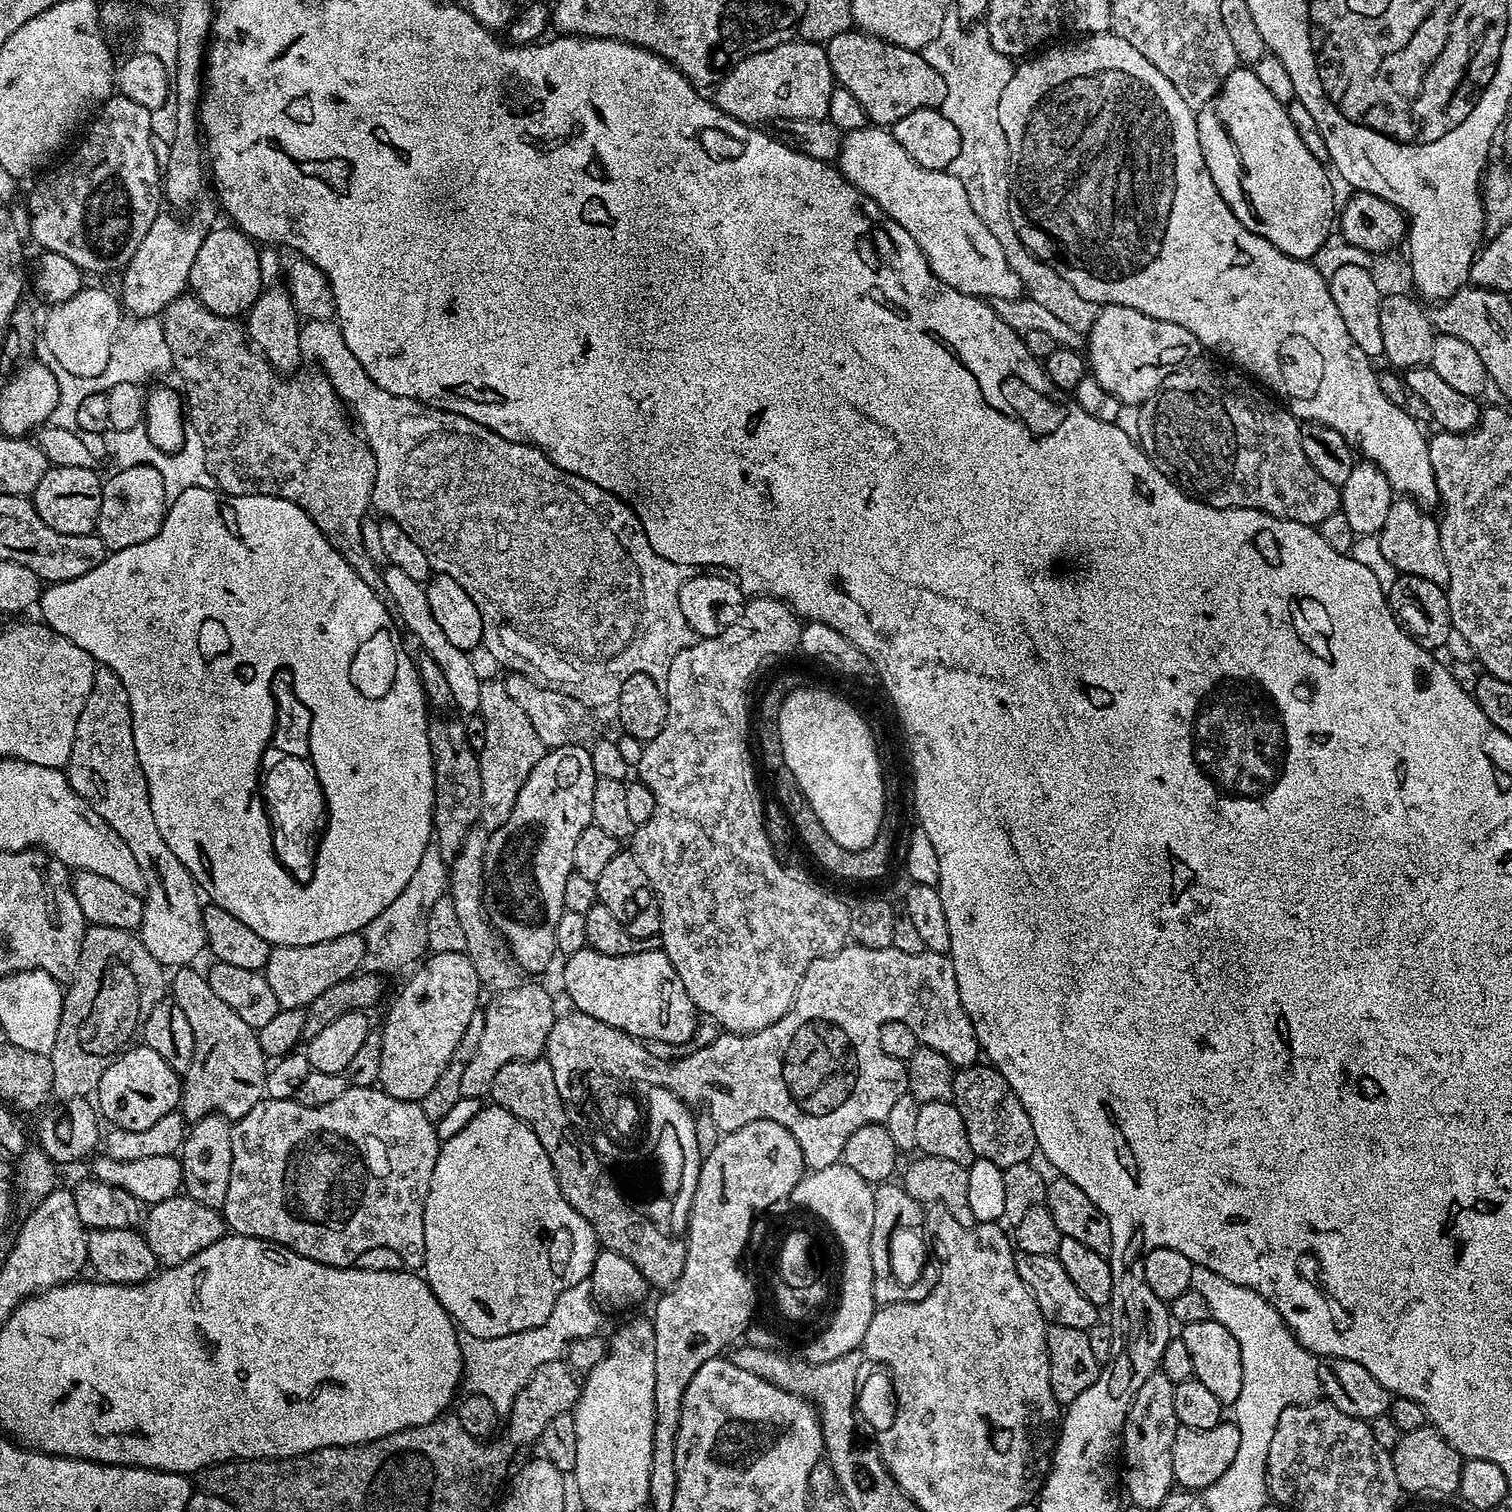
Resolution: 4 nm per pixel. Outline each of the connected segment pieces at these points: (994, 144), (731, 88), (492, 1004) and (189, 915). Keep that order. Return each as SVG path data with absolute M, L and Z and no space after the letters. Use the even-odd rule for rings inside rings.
M956 10L948 11L942 22L942 30L938 30L938 38L927 44L922 52L930 63L936 65L938 74L942 74L942 82L946 82L942 111L950 122L954 122L960 144L968 144L968 148L976 152L972 160L1002 159L1006 134L998 118L998 102L1002 98L1002 90L1006 90L1006 82L1010 82L1012 77L1013 57L998 54L998 50L994 50L989 42L985 29L969 27ZM996 148L1000 148L1000 152L996 152Z
M799 38L775 44L741 56L725 76L723 73L719 77L714 95L716 107L749 126L759 125L756 124L759 120L825 119L828 96L834 87L827 51L821 45Z
M522 984L514 986L500 993L495 1000L489 1002L482 1022L482 1030L486 1035L479 1036L476 1042L476 1050L468 1054L466 1067L463 1074L462 1086L465 1093L472 1094L478 1098L484 1097L491 1091L494 1076L504 1065L514 1060L535 1060L541 1057L541 1054L547 1047L549 1031L555 1024L556 1010L552 1004L552 998L549 992L540 984Z
M97 667L94 674L94 686L78 718L66 775L70 786L92 805L92 809L108 823L110 830L126 842L130 854L134 854L134 862L144 879L144 909L138 929L139 941L163 966L191 965L191 960L206 948L201 893L186 866L174 858L174 850L170 850L170 846L162 842L162 834L158 834L154 810L150 810L148 783L134 750L128 695L118 674L109 668Z

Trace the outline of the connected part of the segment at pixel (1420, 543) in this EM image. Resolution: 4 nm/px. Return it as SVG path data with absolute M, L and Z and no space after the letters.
M1393 499L1390 514L1386 514L1386 522L1378 533L1380 552L1384 555L1381 557L1383 563L1394 566L1400 574L1426 578L1426 582L1444 586L1450 578L1450 566L1442 550L1439 527L1424 512L1427 511L1414 500Z

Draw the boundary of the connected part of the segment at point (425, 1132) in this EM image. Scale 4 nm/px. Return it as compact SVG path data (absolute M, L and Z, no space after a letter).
M349 1087L342 1098L334 1098L326 1106L311 1108L302 1106L296 1099L259 1100L242 1119L232 1124L232 1161L230 1162L230 1186L226 1190L226 1202L222 1209L224 1223L235 1235L253 1236L259 1240L269 1240L282 1248L289 1248L314 1262L333 1264L335 1268L351 1265L360 1252L370 1247L386 1247L394 1250L402 1258L404 1268L420 1270L426 1258L426 1222L424 1221L424 1203L434 1170L434 1162L440 1153L441 1137L436 1137L437 1125L422 1114L419 1103L399 1100L386 1094L379 1087Z

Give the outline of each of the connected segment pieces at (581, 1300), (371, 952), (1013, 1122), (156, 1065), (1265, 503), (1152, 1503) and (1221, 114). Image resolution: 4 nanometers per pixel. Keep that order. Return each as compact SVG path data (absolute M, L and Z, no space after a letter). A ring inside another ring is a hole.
M587 1279L562 1290L550 1310L548 1319L540 1325L518 1333L509 1333L507 1336L475 1336L461 1331L456 1342L460 1348L463 1379L472 1383L471 1391L490 1398L496 1409L507 1409L513 1396L524 1387L525 1380L536 1369L552 1360L561 1359L572 1340L591 1336L597 1331L596 1308L592 1302L594 1303L592 1281Z
M430 842L418 862L418 869L406 888L394 902L378 914L362 930L364 938L363 969L370 974L389 974L392 970L411 969L427 953L426 930L424 929L423 912L426 912L438 898L448 890L448 864L441 854L439 845ZM412 962L414 962L412 964ZM412 964L412 965L411 965Z
M977 1062L970 1068L959 1069L952 1078L951 1101L958 1114L962 1114L962 1122L966 1122L966 1138L970 1138L973 1157L989 1160L994 1166L1006 1169L1029 1163L1038 1152L1030 1116L997 1068Z
M147 1046L139 1047L121 1051L109 1063L94 1093L103 1119L112 1120L108 1122L126 1130L146 1130L146 1126L154 1126L158 1118L177 1111L182 1091L182 1080L178 1073L162 1062L162 1057L154 1054L154 1050Z
M1193 359L1169 374L1162 382L1162 386L1158 386L1156 393L1139 405L1140 421L1137 422L1136 428L1140 431L1140 436L1138 435L1140 447L1152 459L1154 466L1158 466L1158 470L1162 470L1164 476L1172 477L1181 488L1187 490L1193 497L1203 500L1205 504L1213 504L1215 508L1259 508L1261 512L1277 516L1280 520L1293 520L1319 526L1325 520L1325 513L1337 507L1338 488L1337 485L1326 482L1322 478L1322 474L1318 474L1318 470L1314 470L1314 466L1310 466L1310 462L1306 458L1306 450L1302 450L1302 428L1296 417L1287 408L1277 403L1267 391L1256 392L1257 385L1251 379L1241 375L1235 367L1223 368L1222 365L1215 364L1212 360L1200 359Z
M1159 1370L1152 1372L1132 1403L1127 1405L1122 1433L1122 1456L1124 1452L1124 1492L1140 1508L1151 1510L1174 1491L1170 1450L1174 1446L1177 1430L1174 1414L1174 1390L1176 1385Z
M1237 66L1228 75L1226 82L1222 82L1218 94L1214 98L1210 98L1210 102L1206 102L1196 112L1196 125L1198 126L1198 142L1202 146L1202 154L1206 158L1206 170L1210 170L1210 178L1214 178L1214 186L1218 186L1218 194L1222 194L1226 206L1230 206L1234 218L1238 218L1238 222L1242 222L1242 226L1246 226L1246 230L1266 238L1266 242L1270 242L1286 255L1292 256L1296 260L1311 258L1333 231L1334 213L1338 208L1338 200L1336 204L1336 196L1332 193L1332 184L1328 181L1327 174L1324 173L1325 165L1318 158L1314 158L1314 154L1310 154L1310 150L1306 150L1302 138L1298 138L1298 130L1294 130L1294 122L1290 122L1287 107L1280 104L1278 98L1274 98L1274 94L1270 94L1270 90L1266 90L1266 86L1262 86L1262 81L1257 78L1251 67Z

